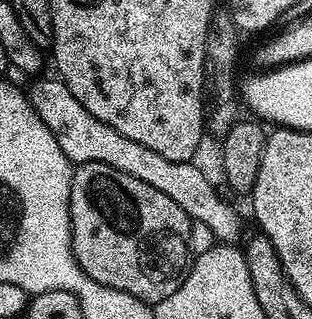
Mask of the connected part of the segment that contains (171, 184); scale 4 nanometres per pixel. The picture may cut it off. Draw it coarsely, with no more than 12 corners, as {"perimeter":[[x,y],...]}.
{"perimeter":[[60,77],[28,87],[70,163],[119,168],[171,196],[218,243],[242,241],[240,216],[197,164],[95,120]]}

